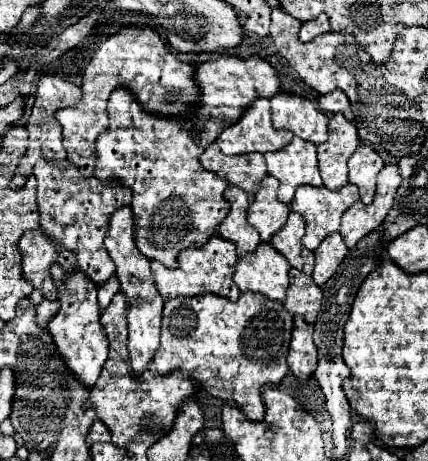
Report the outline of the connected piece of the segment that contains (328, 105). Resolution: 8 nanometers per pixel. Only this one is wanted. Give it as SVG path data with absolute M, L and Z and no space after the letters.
M335 90L335 92L331 92L331 94L323 94L323 96L319 96L317 100L319 100L319 108L321 108L321 110L325 110L325 112L333 112L333 114L335 114L335 112L343 112L345 118L347 118L349 122L355 120L353 110L351 110L351 102L349 102L349 98L347 98L345 92Z

